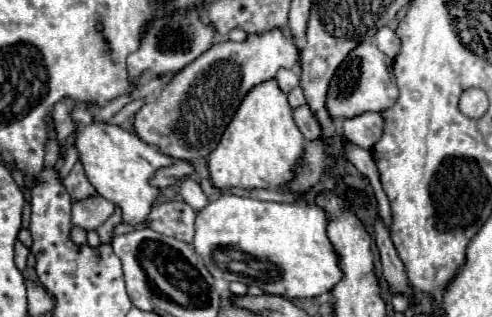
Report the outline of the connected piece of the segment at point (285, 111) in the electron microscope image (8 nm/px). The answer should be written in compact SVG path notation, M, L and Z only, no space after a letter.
M268 79L252 87L238 105L220 143L208 155L209 175L220 189L232 185L244 189L280 189L292 179L292 167L300 161L304 145L306 139L294 123L286 93L278 87L276 79Z

